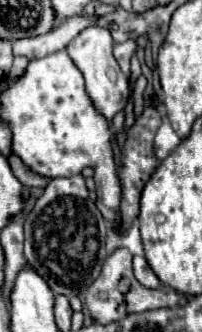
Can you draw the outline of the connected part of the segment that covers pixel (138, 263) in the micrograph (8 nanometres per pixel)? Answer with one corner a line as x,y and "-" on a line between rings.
133,256
133,272
135,272
135,278
147,286
147,288
155,288
155,286
161,286
159,278
155,276
155,272
151,270
149,262
145,260
145,256

